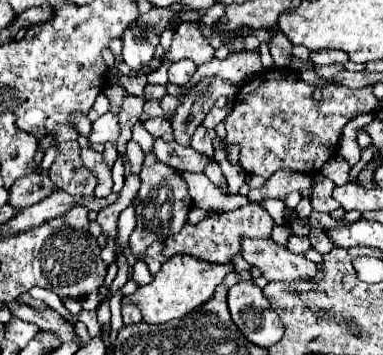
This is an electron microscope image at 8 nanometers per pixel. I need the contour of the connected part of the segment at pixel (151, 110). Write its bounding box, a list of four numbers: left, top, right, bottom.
[142,101,168,121]

